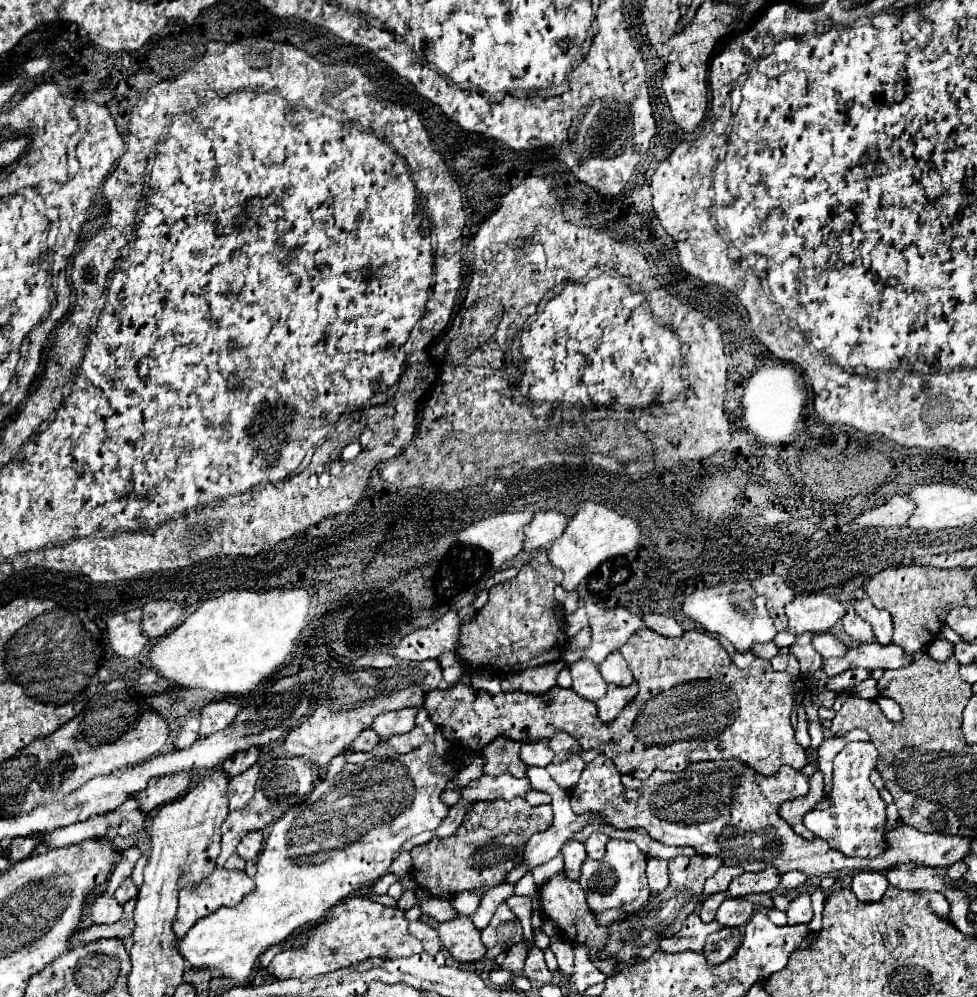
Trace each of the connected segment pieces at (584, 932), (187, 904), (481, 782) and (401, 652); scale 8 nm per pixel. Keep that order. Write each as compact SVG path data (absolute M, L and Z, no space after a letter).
M554 875L550 881L546 881L546 883L540 887L540 895L542 895L542 911L544 911L544 915L550 917L550 919L554 919L554 921L558 923L560 933L562 933L566 939L570 939L572 943L586 943L586 945L592 949L592 953L590 953L592 963L594 963L602 973L606 973L606 975L614 973L616 961L612 961L612 959L598 961L598 957L596 957L596 951L602 947L602 943L604 943L604 939L606 939L606 935L608 935L608 927L600 927L600 925L596 923L596 917L594 917L594 913L588 909L588 903L586 903L586 899L584 899L584 895L582 895L582 887L580 887L576 881L570 881L570 879L566 879L566 877L562 877L562 875Z
M216 869L210 877L202 879L200 883L192 883L192 887L184 887L180 891L180 899L178 899L178 913L174 917L172 929L176 933L178 939L182 939L182 935L186 935L186 931L202 917L214 913L216 909L228 905L234 907L242 901L242 897L246 893L250 893L254 889L254 881L244 873L244 871L234 871L234 869Z
M482 775L480 779L472 781L468 787L462 789L462 799L472 801L494 801L494 799L514 799L514 797L526 797L528 791L534 791L530 785L530 779L516 779L514 775Z
M456 611L444 613L428 627L420 627L404 635L396 647L398 659L424 661L440 657L444 651L454 651L460 639L460 619Z

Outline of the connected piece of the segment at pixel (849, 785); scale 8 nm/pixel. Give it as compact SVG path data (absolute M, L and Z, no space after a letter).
M848 743L834 757L832 771L832 791L826 799L832 803L826 811L808 811L804 815L804 825L820 839L828 841L828 845L844 855L852 857L878 857L886 851L886 803L878 795L876 787L870 783L870 771L876 767L878 751L872 743Z

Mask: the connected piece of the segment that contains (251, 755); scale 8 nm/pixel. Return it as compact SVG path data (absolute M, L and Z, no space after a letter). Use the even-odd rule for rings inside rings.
M250 747L248 751L234 753L230 759L226 759L226 763L222 763L222 767L228 773L228 777L240 775L258 761L258 755L260 755L260 747Z

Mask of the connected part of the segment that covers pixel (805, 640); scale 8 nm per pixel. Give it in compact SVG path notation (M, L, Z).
M796 635L796 641L790 647L790 653L798 657L800 661L800 669L820 669L822 667L822 657L814 651L812 643L810 643L812 635Z

